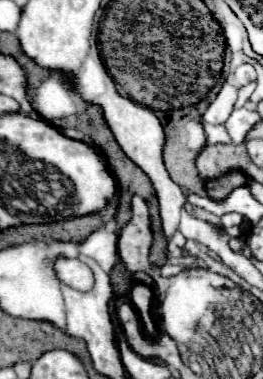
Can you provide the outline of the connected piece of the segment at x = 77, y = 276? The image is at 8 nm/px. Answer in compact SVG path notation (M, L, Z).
M59 255L53 263L53 271L61 283L65 283L77 291L89 291L93 287L91 269L79 259L69 259L69 257Z

